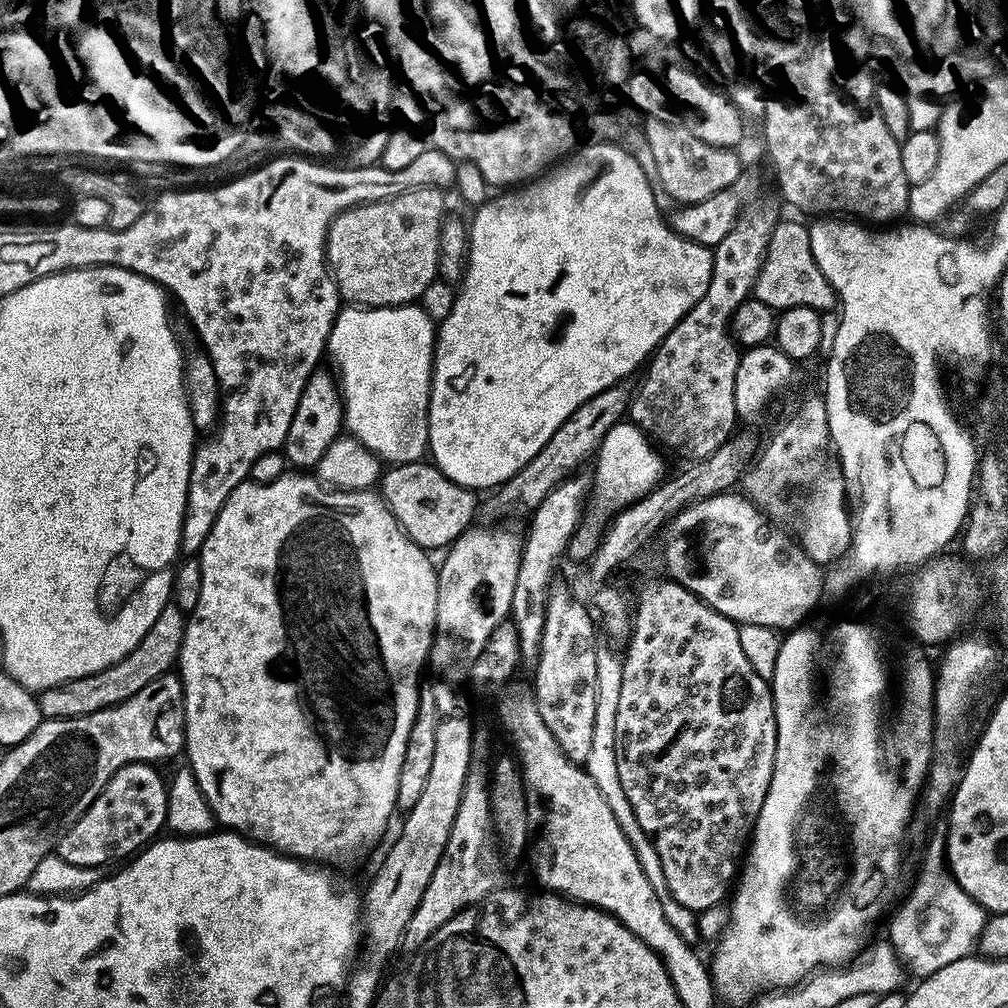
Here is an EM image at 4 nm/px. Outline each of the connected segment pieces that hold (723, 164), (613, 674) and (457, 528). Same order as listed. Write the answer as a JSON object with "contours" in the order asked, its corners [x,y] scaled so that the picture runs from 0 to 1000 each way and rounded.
{"contours":[[[[643,119],[640,124],[639,135],[643,138],[643,151],[651,166],[651,179],[659,186],[665,197],[672,198],[672,203],[694,202],[700,196],[719,190],[731,182],[730,174],[736,171],[736,167],[723,148],[705,147],[678,126],[671,127],[652,119]]],[[[596,652],[593,657],[594,661],[594,677],[592,678],[592,702],[591,714],[589,718],[589,735],[587,735],[587,746],[584,754],[579,759],[580,765],[586,768],[586,772],[591,776],[591,780],[595,782],[595,786],[599,788],[601,796],[605,799],[613,818],[619,825],[619,829],[623,831],[643,875],[649,882],[651,891],[657,897],[659,908],[663,917],[667,919],[676,931],[683,937],[688,938],[695,936],[694,923],[692,921],[691,906],[682,903],[681,899],[677,899],[665,886],[664,875],[661,873],[660,863],[657,861],[657,853],[653,849],[652,841],[649,839],[647,833],[637,822],[637,817],[633,815],[633,810],[629,807],[629,802],[625,798],[621,784],[617,779],[617,772],[613,767],[613,750],[612,740],[614,734],[612,732],[612,718],[613,718],[613,701],[614,693],[617,690],[617,669],[619,668],[618,660],[607,653]]],[[[428,459],[399,460],[390,463],[388,467],[389,469],[386,470],[385,468],[379,476],[380,494],[403,531],[417,544],[422,546],[430,546],[429,544],[443,546],[451,540],[454,533],[462,531],[464,525],[473,519],[473,489],[469,485],[454,482],[446,474],[442,474],[442,470],[438,470],[437,465]]]]}

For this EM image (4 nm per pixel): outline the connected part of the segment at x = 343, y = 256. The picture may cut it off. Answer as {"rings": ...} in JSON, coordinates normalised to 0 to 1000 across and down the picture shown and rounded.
{"rings":[[[418,187],[415,190],[404,190],[374,202],[359,202],[338,212],[329,221],[323,241],[323,261],[338,295],[346,303],[359,306],[399,306],[420,299],[435,278],[440,206],[442,194],[438,188]]]}

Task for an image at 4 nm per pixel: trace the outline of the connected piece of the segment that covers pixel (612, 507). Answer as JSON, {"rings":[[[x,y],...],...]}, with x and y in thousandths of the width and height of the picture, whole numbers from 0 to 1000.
{"rings":[[[626,419],[613,420],[599,432],[599,441],[595,443],[590,457],[591,480],[589,476],[589,487],[585,492],[586,499],[591,499],[591,508],[599,518],[606,517],[620,504],[627,503],[632,496],[651,487],[660,471],[654,450],[648,438]]]}

